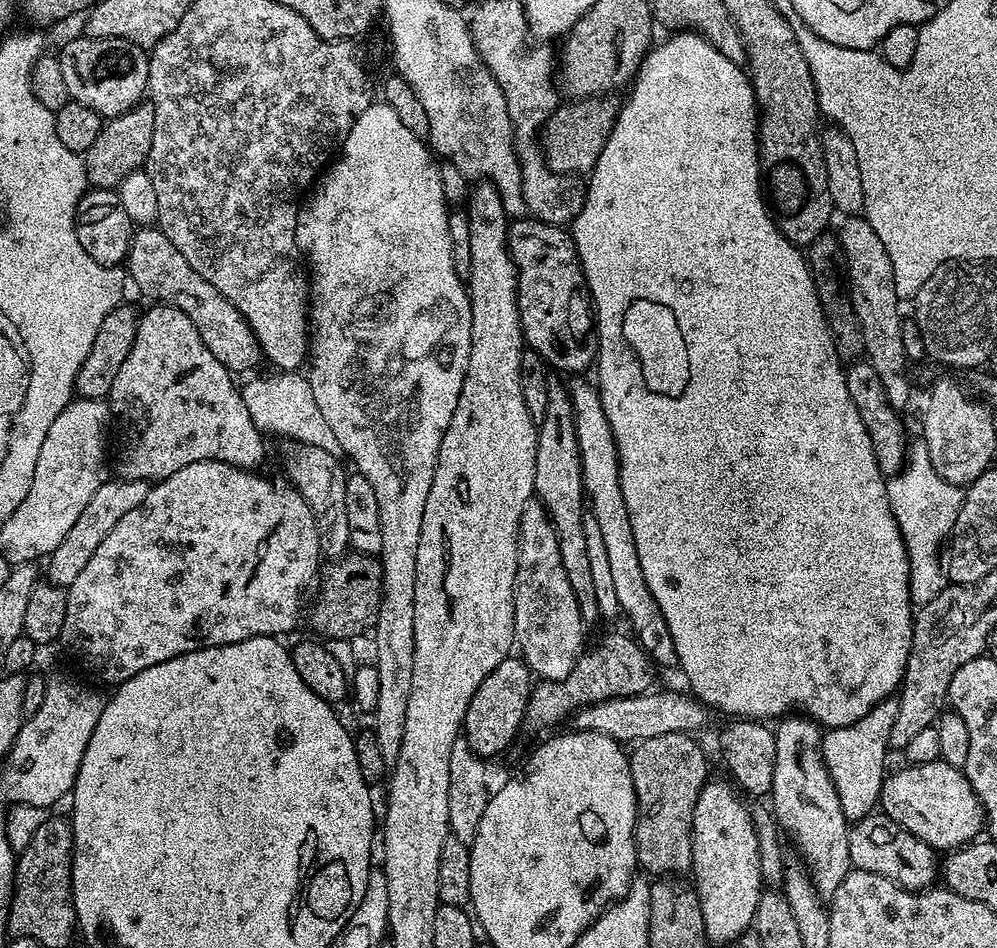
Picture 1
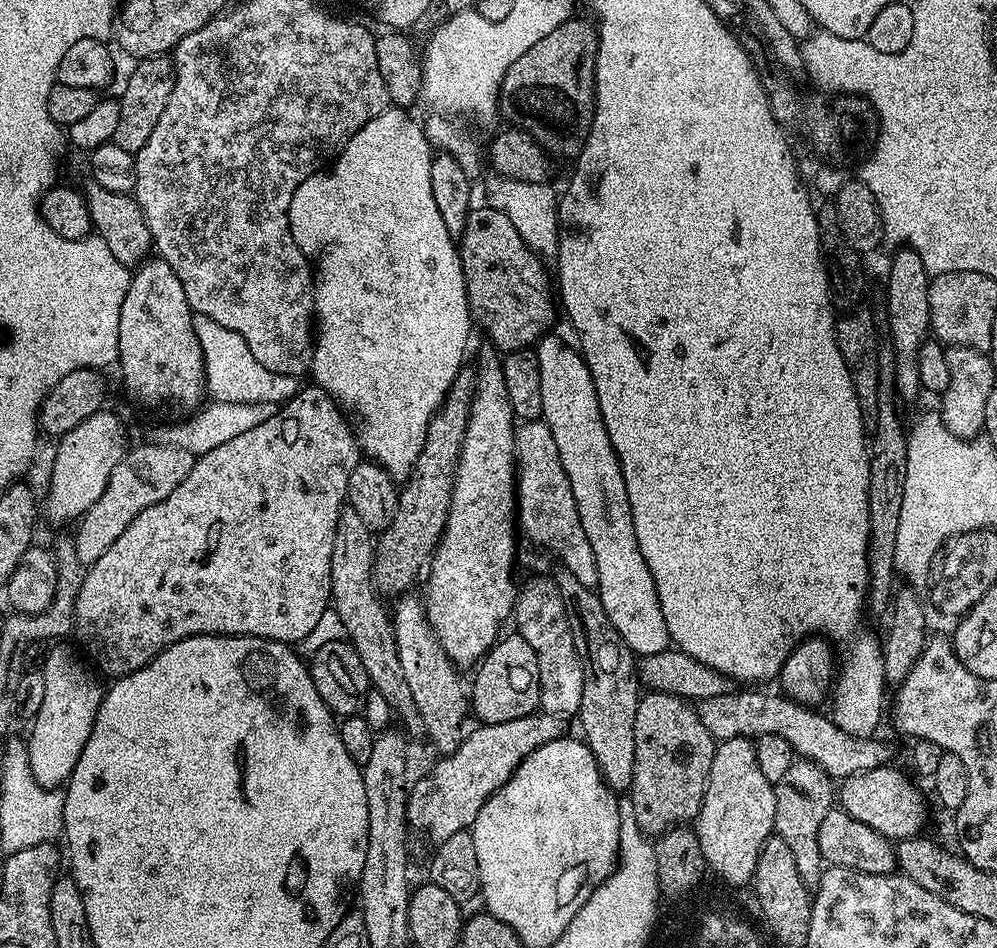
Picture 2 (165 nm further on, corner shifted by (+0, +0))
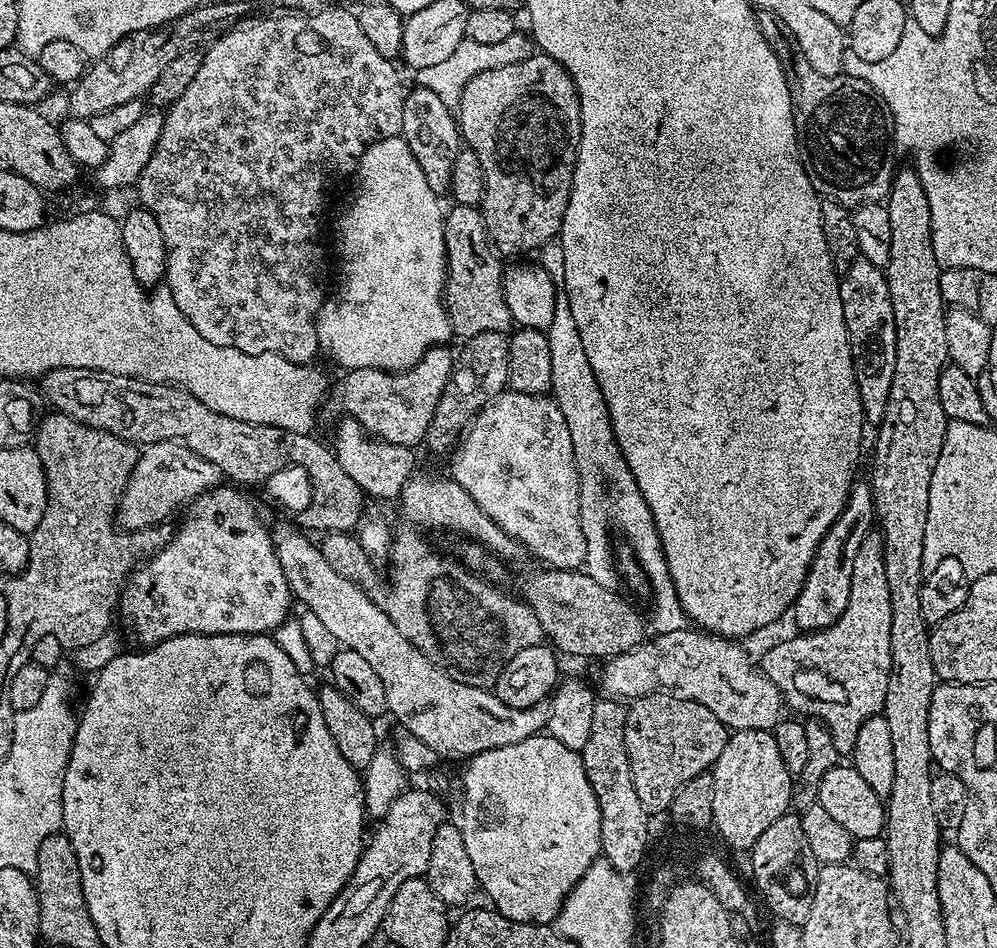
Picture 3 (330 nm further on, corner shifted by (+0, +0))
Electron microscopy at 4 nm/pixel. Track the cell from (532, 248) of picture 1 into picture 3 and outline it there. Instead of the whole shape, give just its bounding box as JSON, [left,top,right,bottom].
[444,203,514,338]

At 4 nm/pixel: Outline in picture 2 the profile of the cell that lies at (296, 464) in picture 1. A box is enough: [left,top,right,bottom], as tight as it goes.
[330,507,426,741]

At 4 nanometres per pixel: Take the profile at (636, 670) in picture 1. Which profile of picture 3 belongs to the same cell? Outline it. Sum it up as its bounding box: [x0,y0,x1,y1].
[758,530,892,754]

